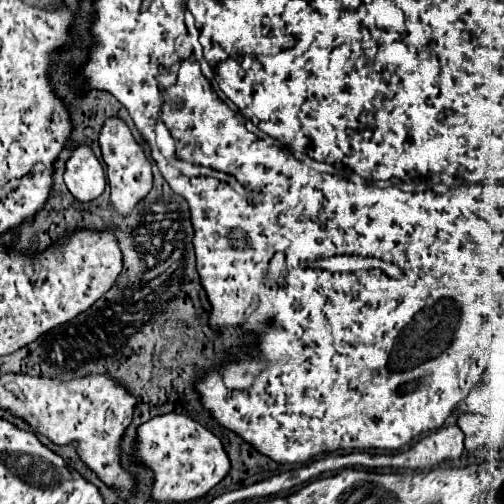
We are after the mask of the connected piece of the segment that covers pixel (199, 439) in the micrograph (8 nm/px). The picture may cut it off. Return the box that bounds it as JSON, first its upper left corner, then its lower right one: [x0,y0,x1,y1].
[135,414,229,502]

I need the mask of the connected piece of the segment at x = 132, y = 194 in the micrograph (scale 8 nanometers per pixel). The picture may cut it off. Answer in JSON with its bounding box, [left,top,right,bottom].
[99,116,153,214]

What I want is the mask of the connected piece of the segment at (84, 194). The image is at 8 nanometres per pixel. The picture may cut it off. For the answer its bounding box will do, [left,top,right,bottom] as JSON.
[65,144,105,200]

